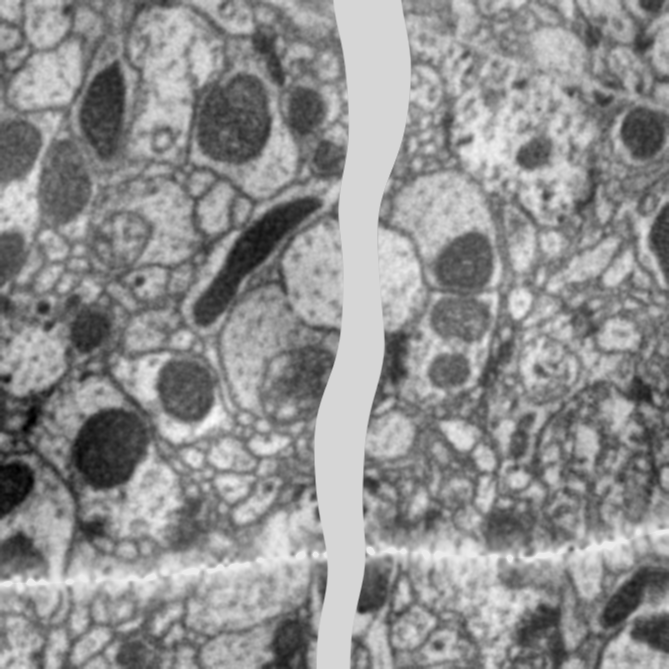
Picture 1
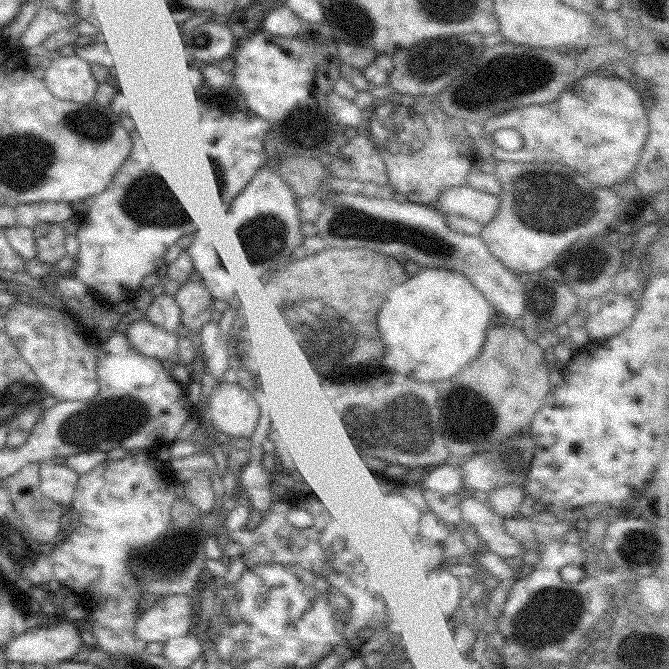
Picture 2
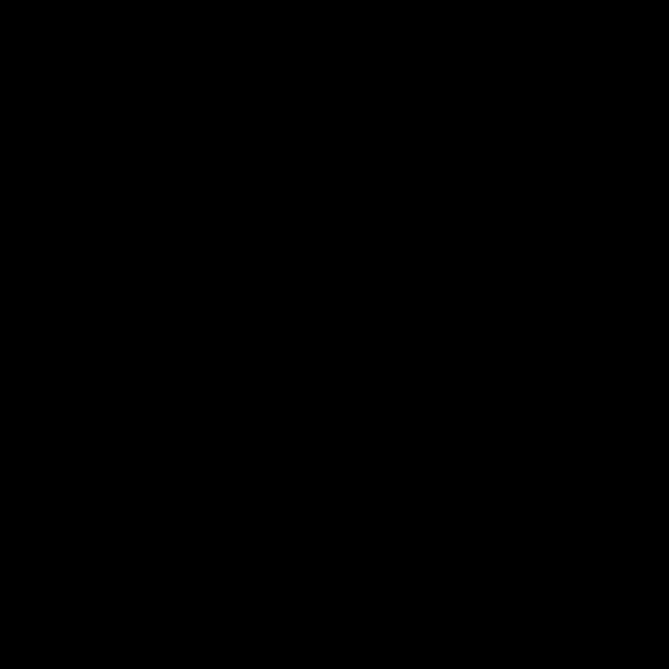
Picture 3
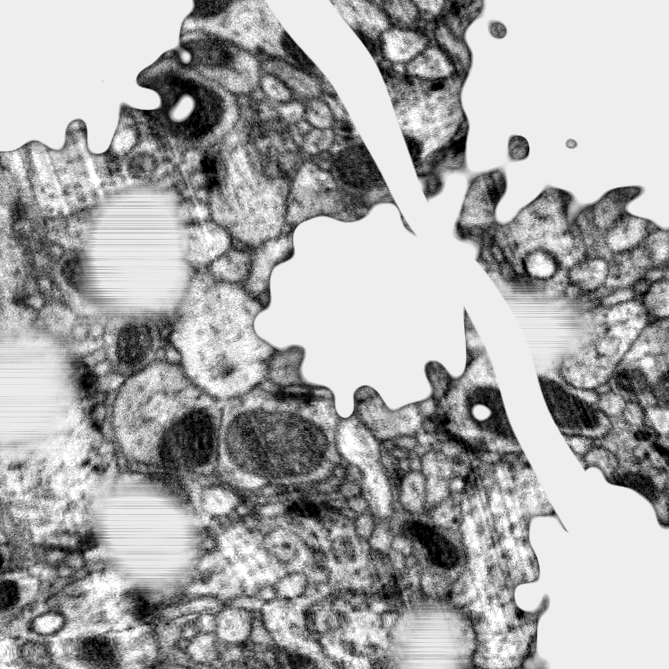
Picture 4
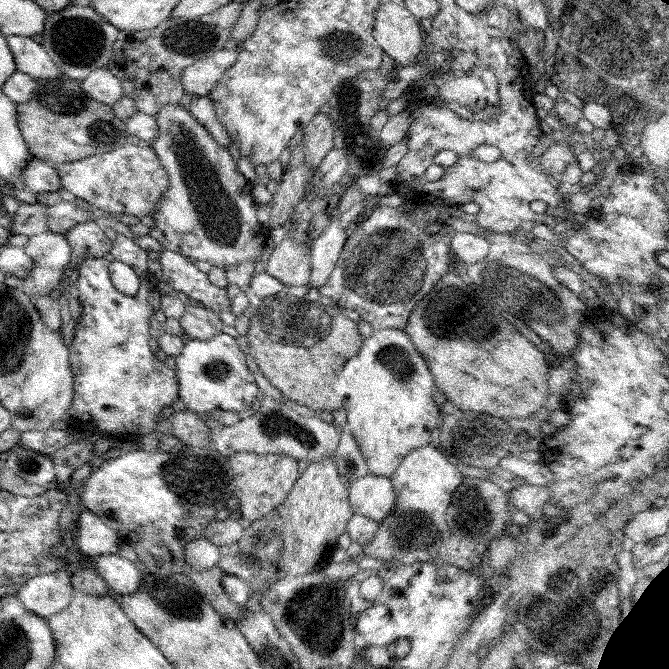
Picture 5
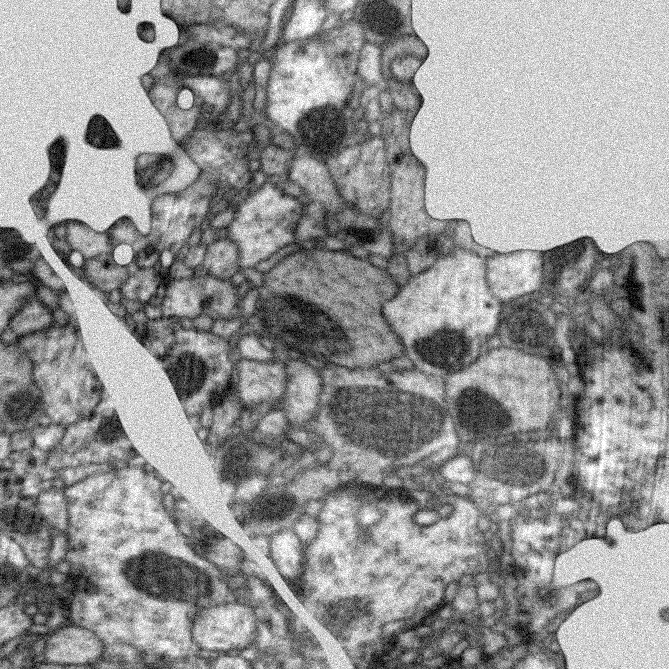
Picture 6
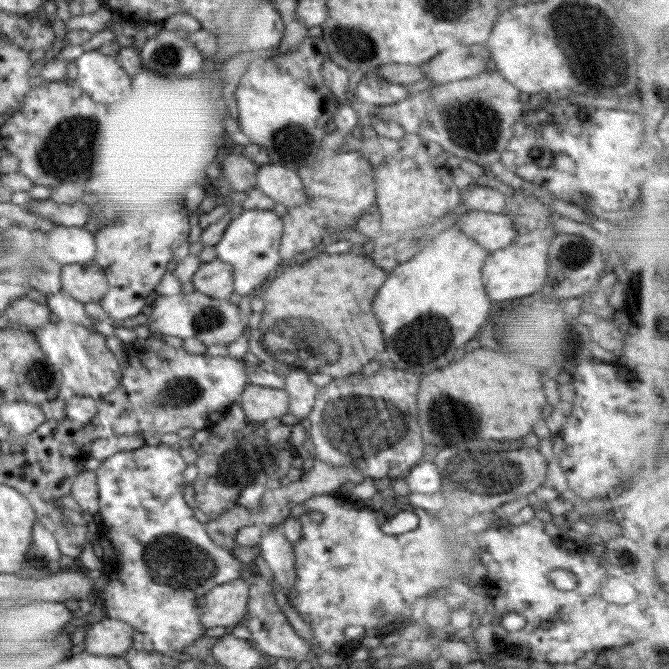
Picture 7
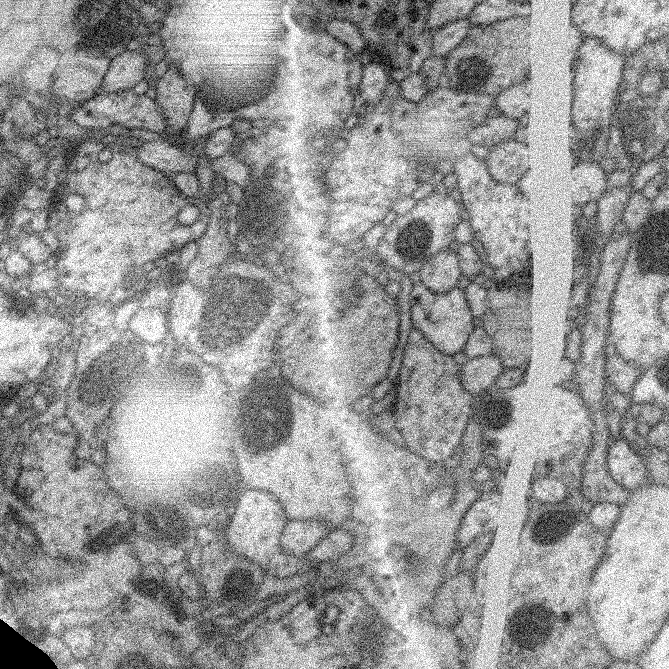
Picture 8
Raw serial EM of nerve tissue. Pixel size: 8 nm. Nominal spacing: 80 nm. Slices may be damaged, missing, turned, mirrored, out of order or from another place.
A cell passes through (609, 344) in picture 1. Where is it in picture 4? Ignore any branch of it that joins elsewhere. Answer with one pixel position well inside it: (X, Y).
(235, 624)

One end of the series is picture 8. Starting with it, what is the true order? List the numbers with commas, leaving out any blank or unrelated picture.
8, 7, 6, 5, 4, 2, 1

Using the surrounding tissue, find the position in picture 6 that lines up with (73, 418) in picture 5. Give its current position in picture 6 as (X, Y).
(203, 120)

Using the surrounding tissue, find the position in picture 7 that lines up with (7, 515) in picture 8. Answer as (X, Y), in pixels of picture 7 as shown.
(663, 467)

